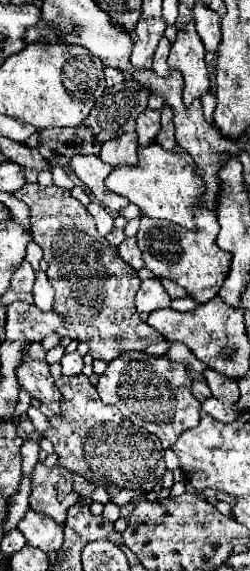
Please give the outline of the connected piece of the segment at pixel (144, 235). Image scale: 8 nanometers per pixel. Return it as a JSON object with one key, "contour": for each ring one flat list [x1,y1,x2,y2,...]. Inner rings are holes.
{"contour":[[202,207,198,209,198,233,190,233,180,229,178,225,170,225,164,221,150,221,148,217,142,217,136,237,138,237,140,251,144,255,146,267,156,277,166,277,178,283,180,287,186,289,186,293,196,303,206,303,218,295,218,289,226,279,232,263,232,255,218,249,216,245,218,231,220,231,220,225,218,225,216,213]]}

